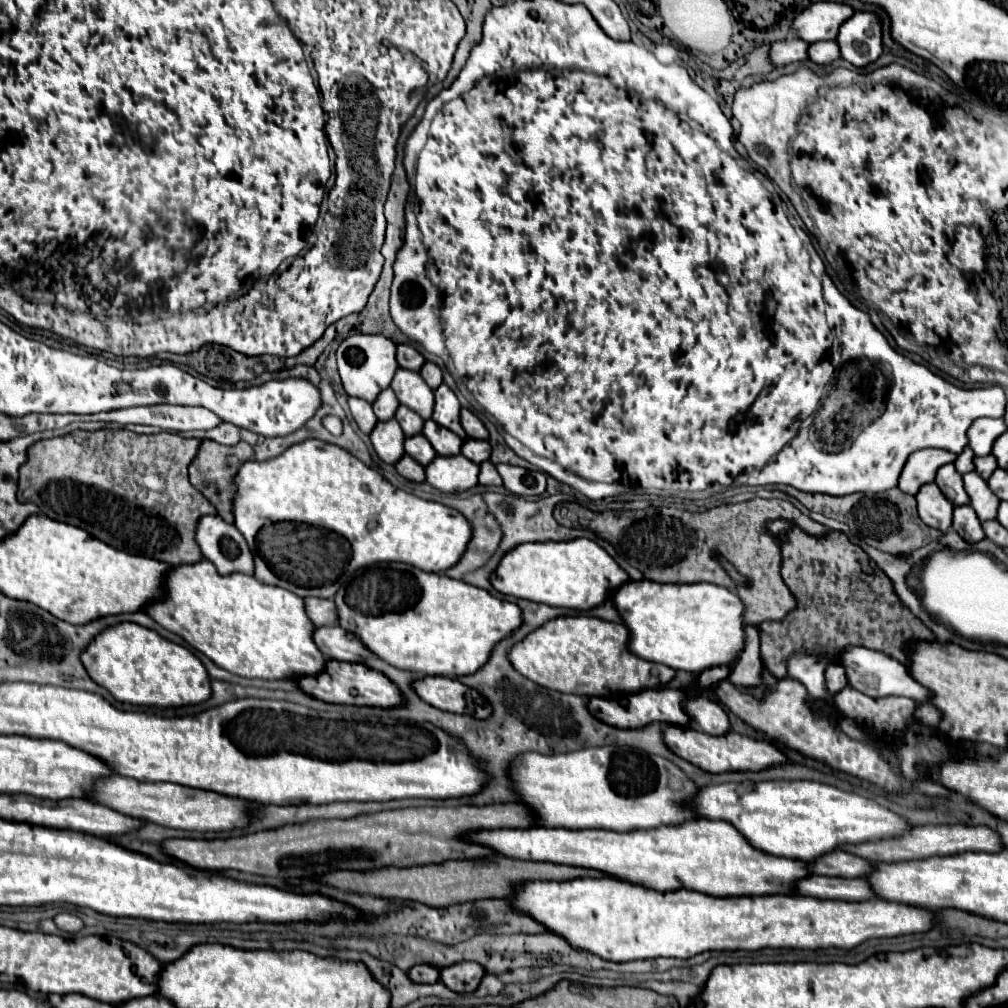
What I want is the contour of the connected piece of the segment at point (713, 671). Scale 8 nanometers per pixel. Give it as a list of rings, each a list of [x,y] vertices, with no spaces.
[[[713,666],[699,676],[699,686],[715,686],[723,678],[727,678],[731,672],[731,666]]]

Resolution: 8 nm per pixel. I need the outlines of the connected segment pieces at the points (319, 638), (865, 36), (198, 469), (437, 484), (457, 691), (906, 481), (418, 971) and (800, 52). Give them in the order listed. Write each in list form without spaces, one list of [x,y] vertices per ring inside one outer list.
[[[321,626],[313,632],[313,642],[325,654],[327,660],[361,662],[369,652],[361,646],[361,640],[341,630],[339,626]]]
[[[855,12],[841,24],[837,44],[841,58],[857,68],[875,62],[883,52],[879,18],[871,12]]]
[[[203,440],[199,446],[197,456],[189,464],[189,480],[191,484],[217,508],[217,514],[225,518],[227,522],[233,522],[233,512],[231,512],[231,500],[235,494],[233,486],[233,476],[241,468],[243,462],[253,458],[253,450],[247,442],[237,442],[235,446],[223,446],[213,440]]]
[[[463,454],[457,456],[435,456],[429,466],[425,466],[427,482],[441,492],[465,492],[477,486],[479,466],[469,462]]]
[[[423,676],[423,678],[417,678],[411,684],[411,688],[421,700],[425,700],[427,704],[439,710],[447,710],[455,714],[471,714],[471,708],[467,706],[467,700],[465,700],[465,694],[469,692],[469,688],[455,678]]]
[[[925,448],[919,452],[913,452],[899,476],[899,488],[907,494],[917,494],[917,490],[923,484],[929,484],[935,480],[937,468],[943,464],[949,464],[957,458],[957,454],[947,452],[947,450],[935,450],[935,448]]]
[[[429,964],[413,966],[407,974],[409,974],[411,982],[415,982],[415,984],[433,984],[439,980],[439,968],[433,968]]]
[[[783,40],[775,42],[769,52],[769,62],[777,66],[787,66],[791,62],[803,62],[807,60],[807,42],[801,40]]]

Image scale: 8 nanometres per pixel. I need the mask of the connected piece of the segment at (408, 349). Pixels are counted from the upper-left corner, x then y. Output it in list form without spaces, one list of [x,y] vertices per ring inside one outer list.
[[[399,344],[397,346],[397,362],[401,368],[405,370],[419,370],[425,362],[425,358],[413,348],[413,346],[405,346],[405,344]]]

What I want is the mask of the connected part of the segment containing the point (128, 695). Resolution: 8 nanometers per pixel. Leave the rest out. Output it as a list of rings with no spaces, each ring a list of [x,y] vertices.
[[[133,622],[101,630],[81,652],[91,680],[109,690],[119,702],[141,706],[187,706],[209,698],[209,676],[201,660],[187,648]]]

